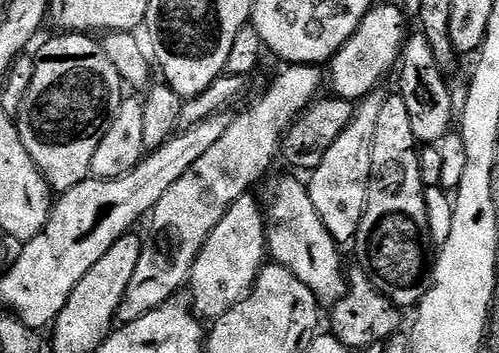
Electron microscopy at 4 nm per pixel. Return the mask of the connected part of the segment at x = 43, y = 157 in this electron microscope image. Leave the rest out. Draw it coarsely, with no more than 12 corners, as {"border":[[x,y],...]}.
{"border":[[94,36],[37,52],[17,118],[56,194],[91,176],[125,82]]}

